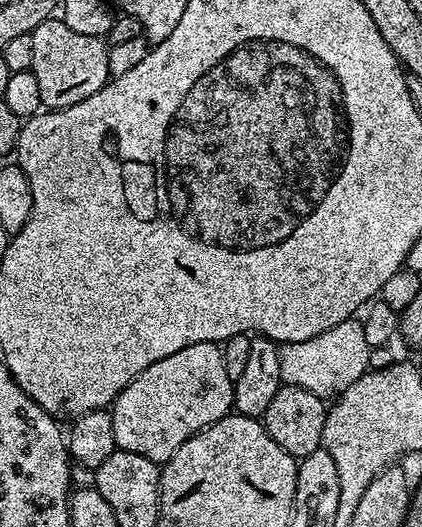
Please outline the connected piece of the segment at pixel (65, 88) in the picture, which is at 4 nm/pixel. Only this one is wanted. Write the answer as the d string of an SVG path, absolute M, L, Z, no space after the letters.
M51 19L40 23L30 32L32 39L32 63L30 72L36 75L40 83L40 103L43 110L67 109L84 99L88 95L96 95L111 80L108 71L107 42L101 37L82 35L72 31L61 19Z

